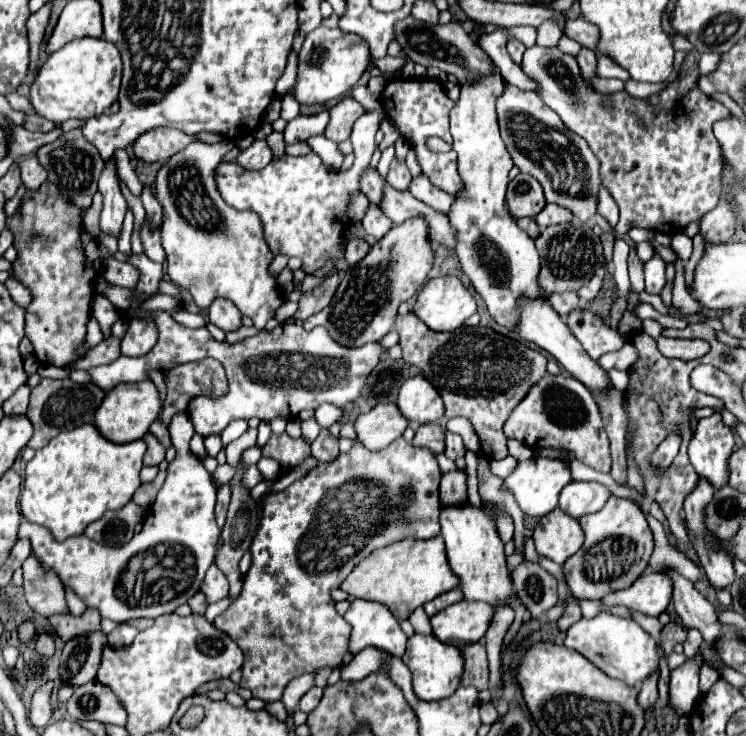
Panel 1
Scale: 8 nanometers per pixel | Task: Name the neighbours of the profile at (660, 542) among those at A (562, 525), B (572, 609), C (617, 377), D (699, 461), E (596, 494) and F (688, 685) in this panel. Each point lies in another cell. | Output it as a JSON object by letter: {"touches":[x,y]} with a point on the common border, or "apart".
{"A":"apart","B":"apart","C":"apart","D":"apart","E":"apart","F":"apart"}

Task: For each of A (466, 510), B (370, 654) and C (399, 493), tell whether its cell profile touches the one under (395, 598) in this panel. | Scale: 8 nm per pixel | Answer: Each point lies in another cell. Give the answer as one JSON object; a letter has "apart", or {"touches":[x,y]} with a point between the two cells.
{"A":{"touches":[447,560]},"B":"apart","C":{"touches":[383,547]}}

